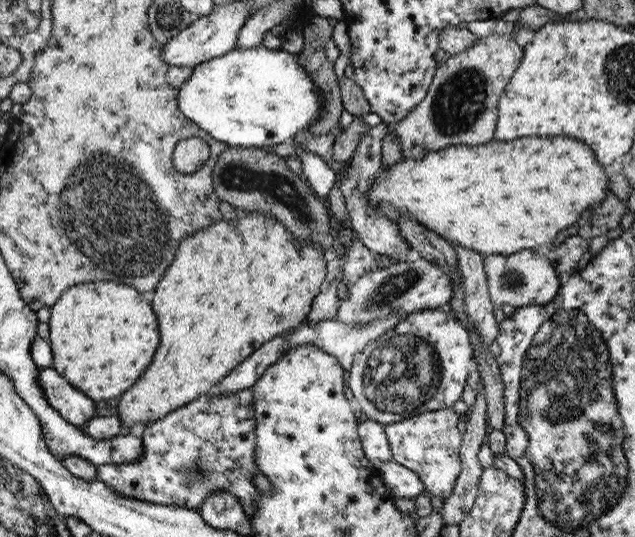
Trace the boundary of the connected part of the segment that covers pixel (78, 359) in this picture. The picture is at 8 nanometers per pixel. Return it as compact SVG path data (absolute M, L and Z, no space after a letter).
M94 281L78 284L63 292L63 296L50 309L48 342L52 351L52 367L67 377L67 380L87 393L92 400L99 402L110 398L119 398L142 376L150 366L154 352L160 344L158 320L150 302L124 284L116 282Z

